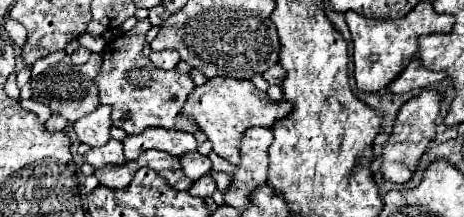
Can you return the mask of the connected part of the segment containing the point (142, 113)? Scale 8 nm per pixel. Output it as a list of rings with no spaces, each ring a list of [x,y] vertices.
[[[149,20],[137,22],[137,26],[123,36],[117,36],[103,50],[103,66],[97,76],[99,100],[113,108],[113,126],[123,128],[127,134],[141,134],[145,128],[173,128],[185,132],[197,132],[199,126],[193,118],[187,118],[181,108],[195,82],[189,74],[177,74],[175,70],[161,70],[143,56],[145,36],[151,30]]]

